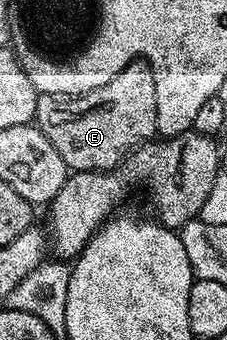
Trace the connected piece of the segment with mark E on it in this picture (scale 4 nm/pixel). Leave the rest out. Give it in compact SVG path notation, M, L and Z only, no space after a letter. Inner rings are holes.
M140 59L131 61L105 87L97 87L85 95L62 97L39 94L35 121L49 143L57 147L57 155L76 173L110 171L136 147L152 140L159 129L157 115L157 83L150 65Z

